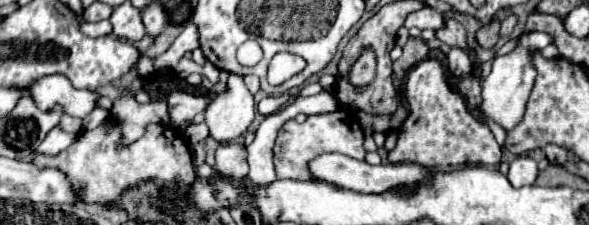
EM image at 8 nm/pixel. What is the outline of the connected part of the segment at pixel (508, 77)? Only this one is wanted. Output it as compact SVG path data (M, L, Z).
M528 32L524 34L518 44L514 46L514 50L510 50L504 56L496 56L492 62L492 72L484 78L482 82L482 112L496 120L504 130L512 130L524 116L524 108L530 96L530 90L534 86L534 78L536 78L536 70L532 64L532 56L542 50L544 46L552 44L552 36L544 34L544 32Z

